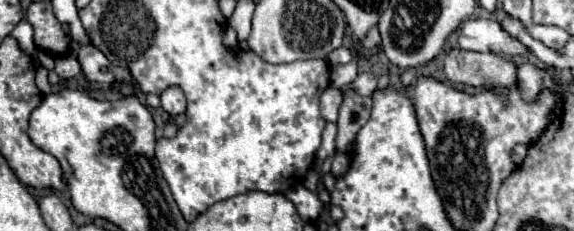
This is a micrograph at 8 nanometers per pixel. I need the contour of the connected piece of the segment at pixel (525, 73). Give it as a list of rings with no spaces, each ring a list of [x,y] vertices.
[[[524,63],[518,67],[518,83],[522,87],[524,99],[532,101],[540,89],[554,85],[554,77],[546,69],[538,69],[530,63]]]

